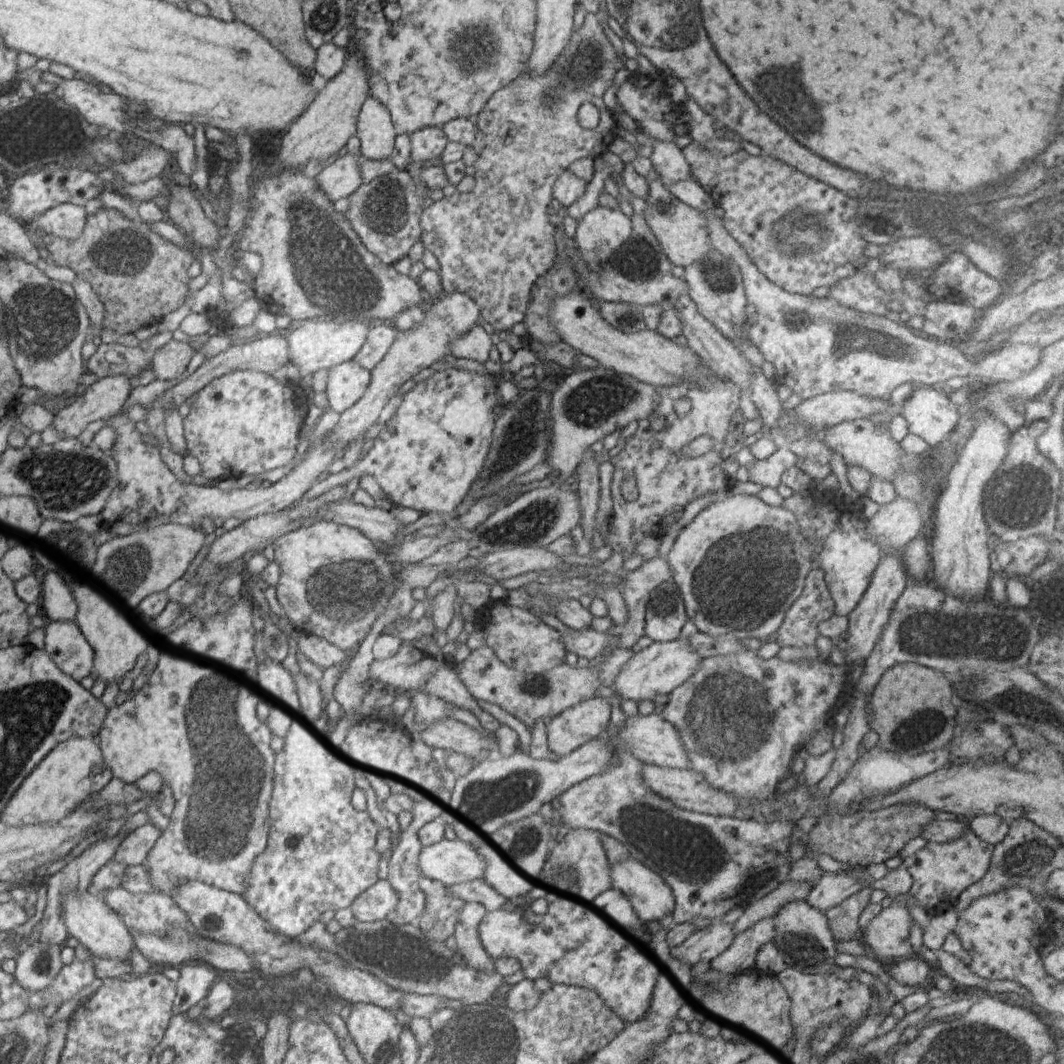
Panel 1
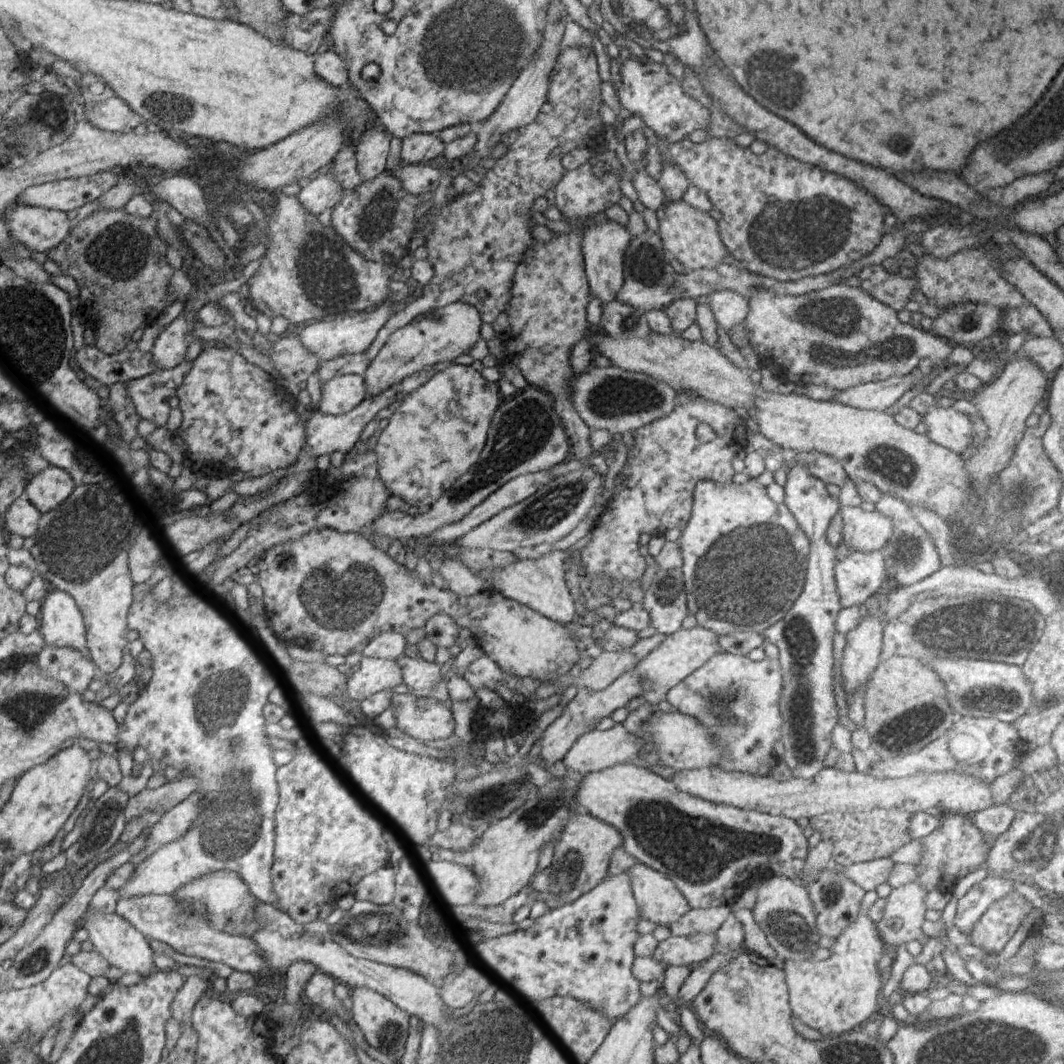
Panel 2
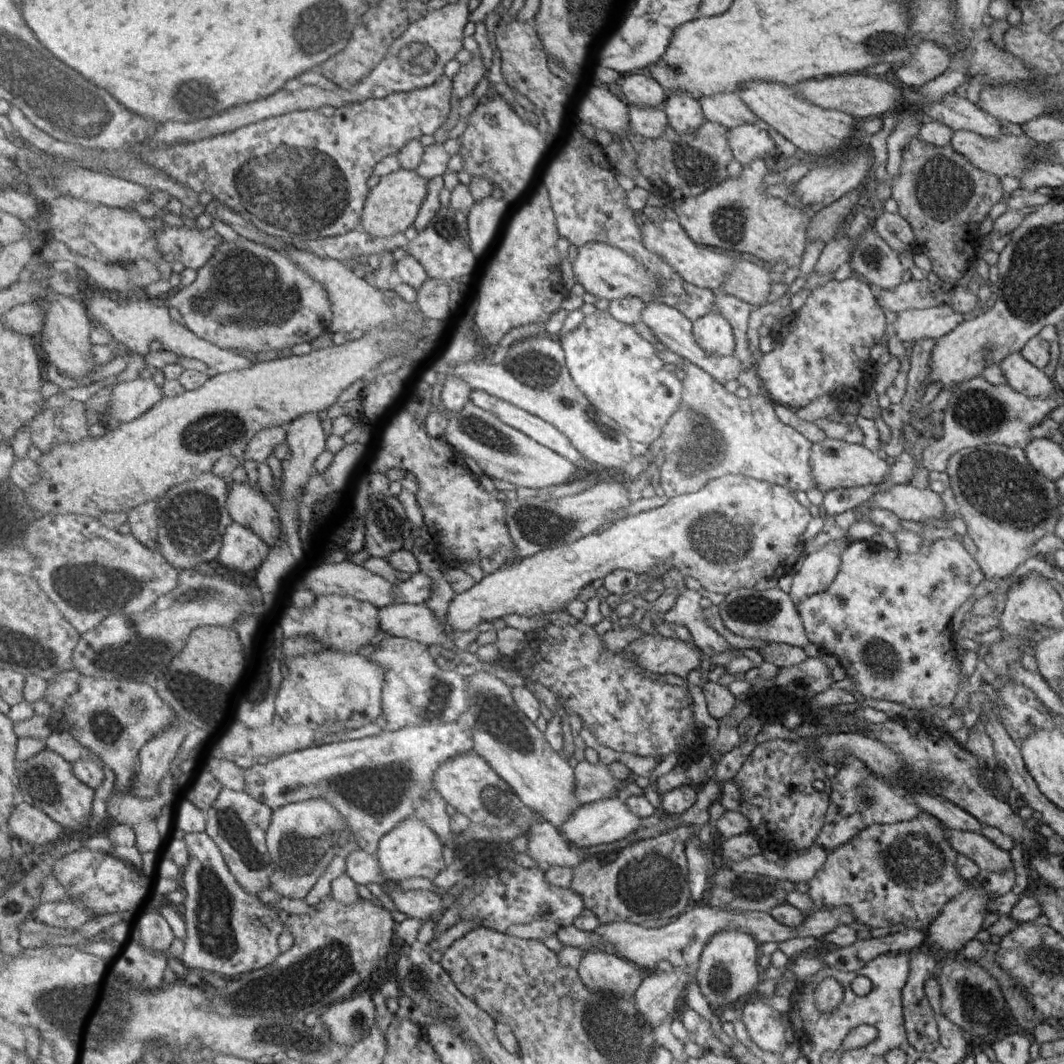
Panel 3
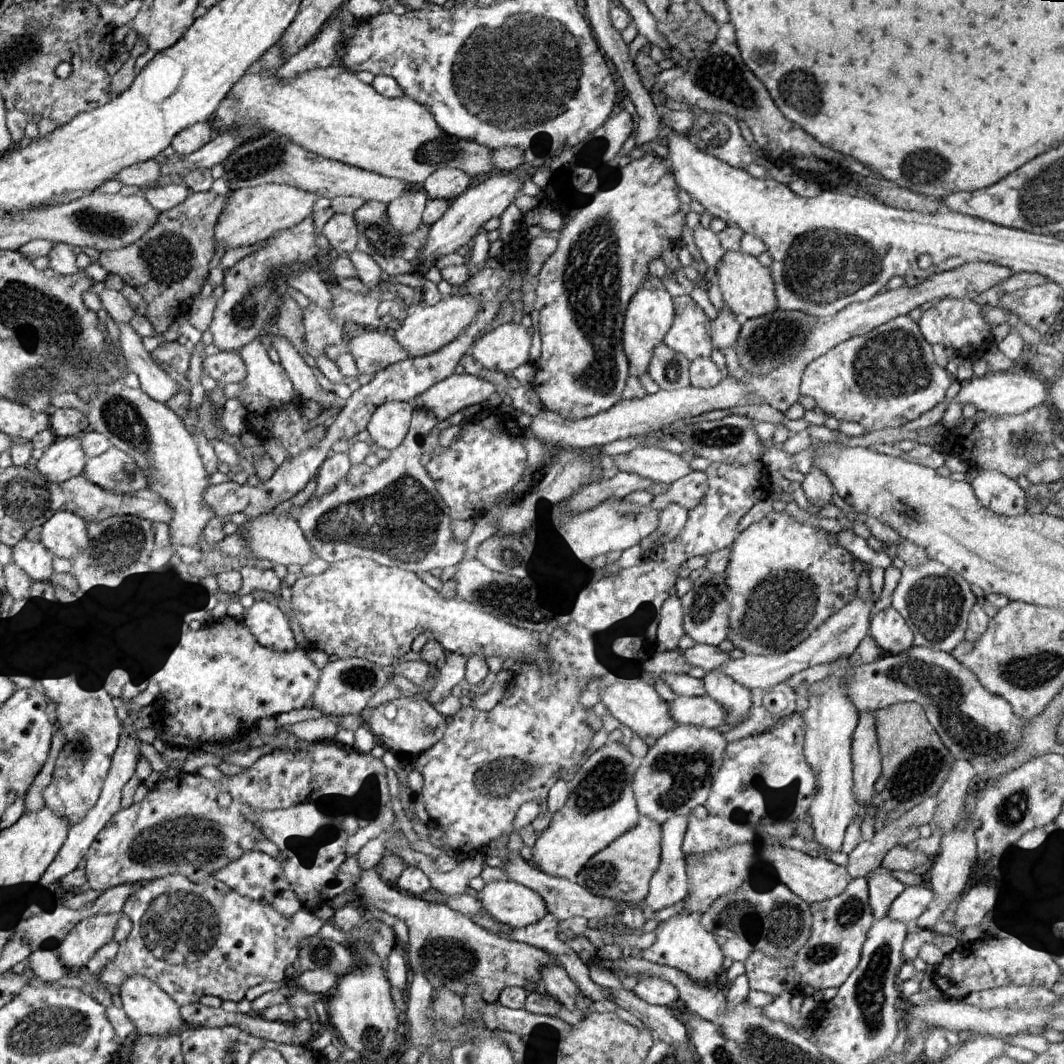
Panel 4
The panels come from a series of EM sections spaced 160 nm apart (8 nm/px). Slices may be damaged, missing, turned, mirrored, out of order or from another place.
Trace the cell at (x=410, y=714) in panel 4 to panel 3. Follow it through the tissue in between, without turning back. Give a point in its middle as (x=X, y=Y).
(x=658, y=656)

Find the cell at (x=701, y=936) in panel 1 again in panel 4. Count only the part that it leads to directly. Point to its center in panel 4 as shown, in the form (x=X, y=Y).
(x=657, y=991)

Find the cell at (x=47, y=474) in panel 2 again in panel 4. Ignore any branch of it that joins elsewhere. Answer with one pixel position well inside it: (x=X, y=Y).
(x=66, y=535)

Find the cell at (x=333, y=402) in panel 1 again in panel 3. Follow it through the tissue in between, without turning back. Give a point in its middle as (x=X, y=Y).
(x=713, y=335)

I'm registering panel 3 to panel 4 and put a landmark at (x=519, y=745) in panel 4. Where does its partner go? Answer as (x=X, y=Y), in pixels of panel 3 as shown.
(x=574, y=662)

